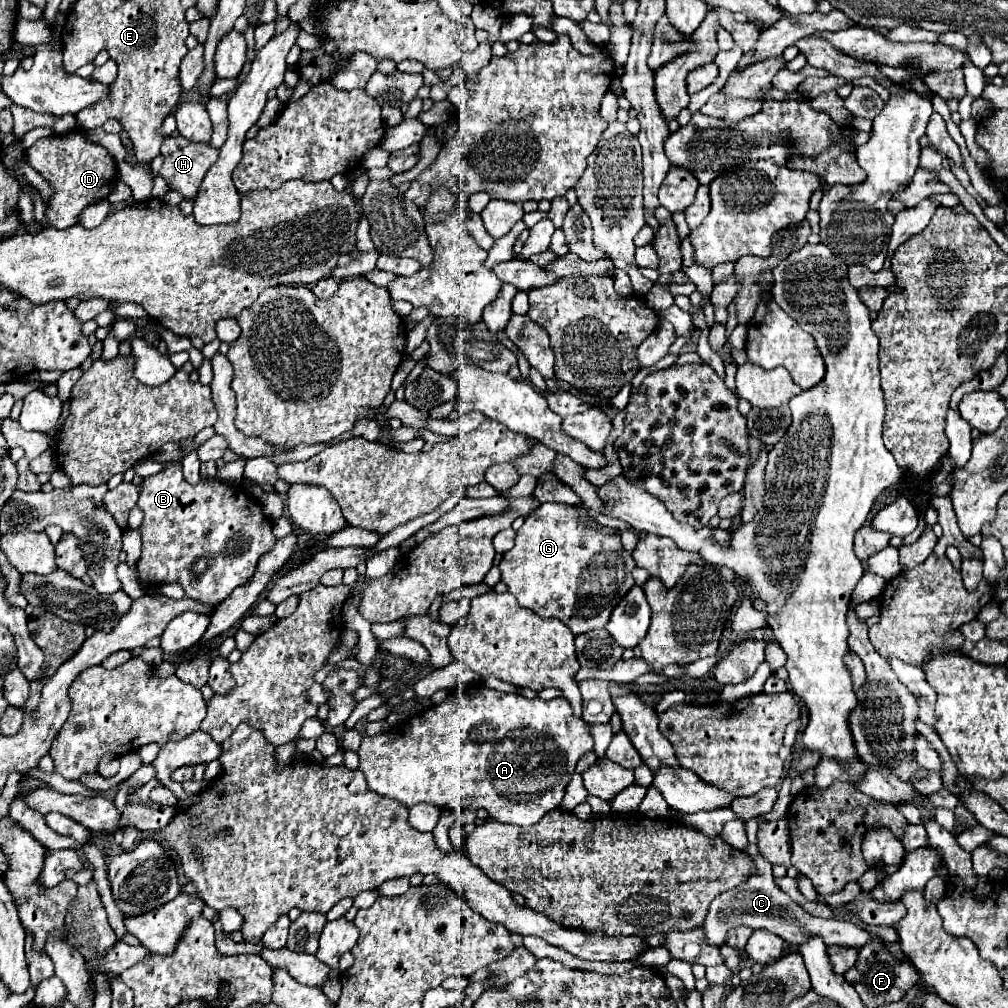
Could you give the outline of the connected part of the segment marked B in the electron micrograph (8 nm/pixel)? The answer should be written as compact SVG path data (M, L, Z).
M171 463L157 475L143 479L139 507L145 513L143 525L139 529L143 537L143 553L137 561L139 579L145 585L179 583L187 597L211 605L219 605L231 595L235 587L245 585L253 577L259 557L271 551L277 541L271 533L273 523L261 513L259 501L249 497L241 485L225 485L215 477L201 479L197 485L189 485L183 477L181 463Z

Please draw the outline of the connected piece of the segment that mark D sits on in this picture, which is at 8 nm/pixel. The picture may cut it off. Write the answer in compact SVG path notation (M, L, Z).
M71 131L67 135L53 135L47 139L39 139L35 145L27 149L29 165L39 171L55 189L47 205L49 223L43 227L65 229L77 223L77 215L87 207L101 199L105 199L113 187L117 185L117 167L115 159L101 145L95 145L87 139L85 131Z

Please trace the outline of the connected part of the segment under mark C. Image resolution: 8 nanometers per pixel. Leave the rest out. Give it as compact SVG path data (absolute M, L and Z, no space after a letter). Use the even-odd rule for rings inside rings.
M749 839L749 845L745 847L743 853L749 853L749 857L753 857L753 861L757 861L757 873L753 873L753 877L749 877L749 881L745 881L745 885L739 885L737 889L731 889L727 893L721 893L719 897L715 897L715 901L711 903L711 909L707 913L707 919L701 925L705 929L709 945L723 945L725 937L727 937L727 931L733 929L733 927L739 927L739 925L775 933L791 945L801 945L809 937L819 935L819 937L823 937L825 945L841 945L841 947L861 949L865 943L875 939L861 925L855 925L855 923L849 923L849 921L813 917L813 915L805 913L805 909L801 909L789 895L781 893L781 889L777 885L773 885L771 863L767 863L761 857L759 847L757 847L757 839Z

